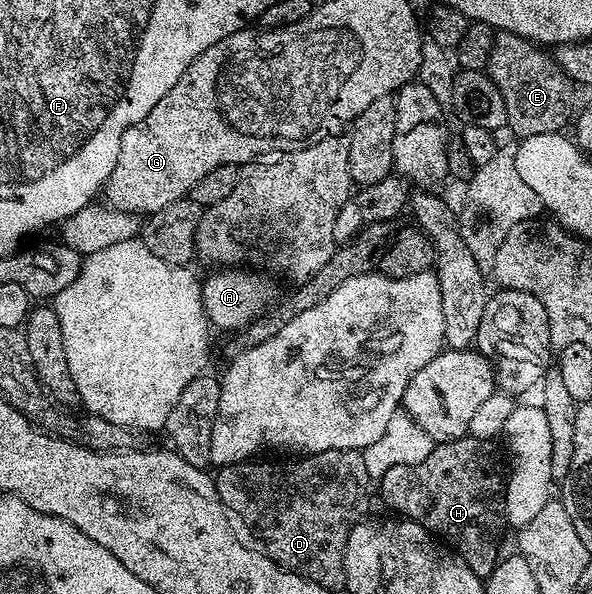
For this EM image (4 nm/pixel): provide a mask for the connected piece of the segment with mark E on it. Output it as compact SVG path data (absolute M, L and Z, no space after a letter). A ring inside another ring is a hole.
M504 31L494 32L487 74L503 94L508 128L521 133L522 138L562 132L566 128L564 125L574 120L574 82L544 48L526 37Z

